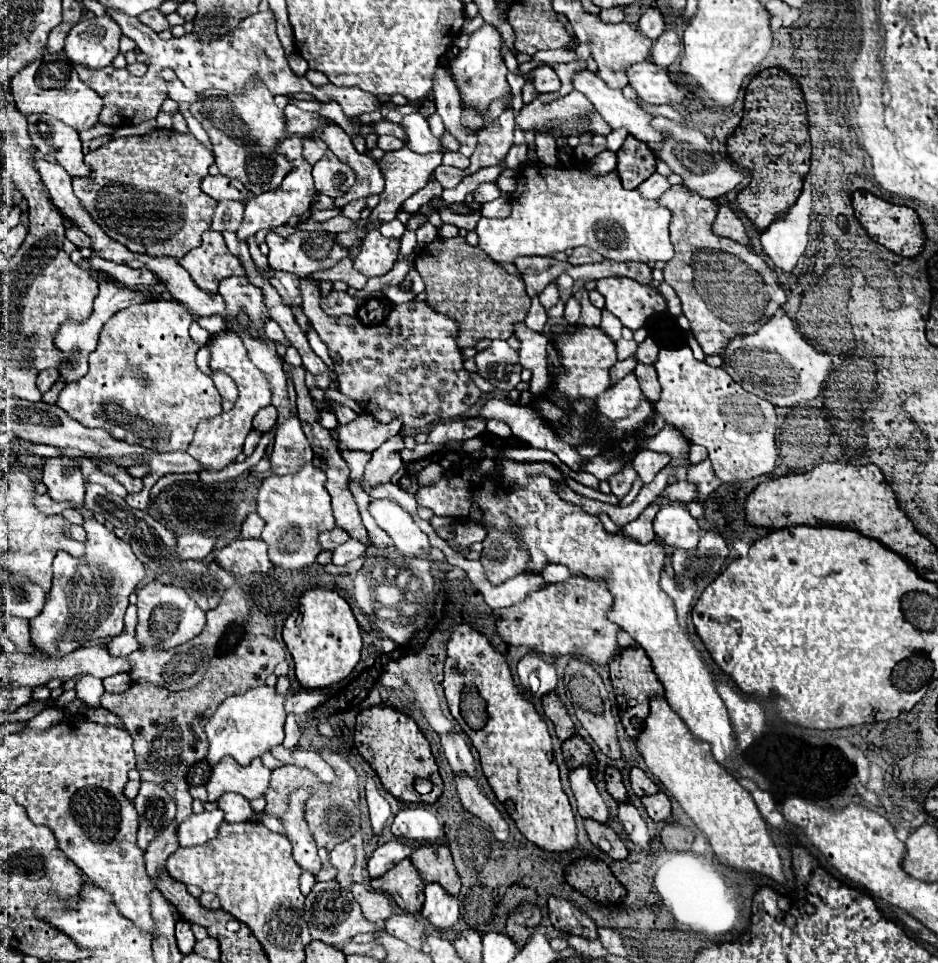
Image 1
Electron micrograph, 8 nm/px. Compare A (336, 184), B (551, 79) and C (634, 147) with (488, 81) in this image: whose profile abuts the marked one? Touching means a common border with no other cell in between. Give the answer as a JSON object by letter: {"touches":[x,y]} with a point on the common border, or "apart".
{"A":"apart","B":"apart","C":"apart"}

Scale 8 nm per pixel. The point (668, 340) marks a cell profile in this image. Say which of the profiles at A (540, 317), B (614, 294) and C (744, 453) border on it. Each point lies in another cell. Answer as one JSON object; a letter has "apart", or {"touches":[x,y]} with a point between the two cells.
{"A":"apart","B":{"touches":[652,315]},"C":{"touches":[672,348]}}

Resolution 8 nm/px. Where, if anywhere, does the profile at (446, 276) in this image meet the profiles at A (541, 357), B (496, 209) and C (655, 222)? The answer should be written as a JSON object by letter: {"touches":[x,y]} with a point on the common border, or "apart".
{"A":{"touches":[514,325]},"B":"apart","C":{"touches":[488,255]}}

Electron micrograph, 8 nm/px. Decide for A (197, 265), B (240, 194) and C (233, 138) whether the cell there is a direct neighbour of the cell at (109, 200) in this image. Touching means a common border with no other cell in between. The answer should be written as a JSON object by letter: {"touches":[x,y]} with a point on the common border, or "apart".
{"A":{"touches":[197,244]},"B":{"touches":[203,191]},"C":{"touches":[213,154]}}

